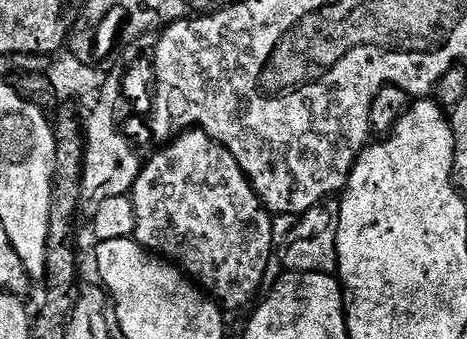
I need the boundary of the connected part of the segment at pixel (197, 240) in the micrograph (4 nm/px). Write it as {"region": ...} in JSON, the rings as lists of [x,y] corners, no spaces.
{"region":[[[188,130],[159,149],[163,150],[142,163],[129,195],[135,209],[135,241],[174,262],[192,282],[220,303],[224,311],[250,307],[271,262],[271,245],[275,242],[272,215],[255,195],[251,181],[234,156],[203,130]]]}

